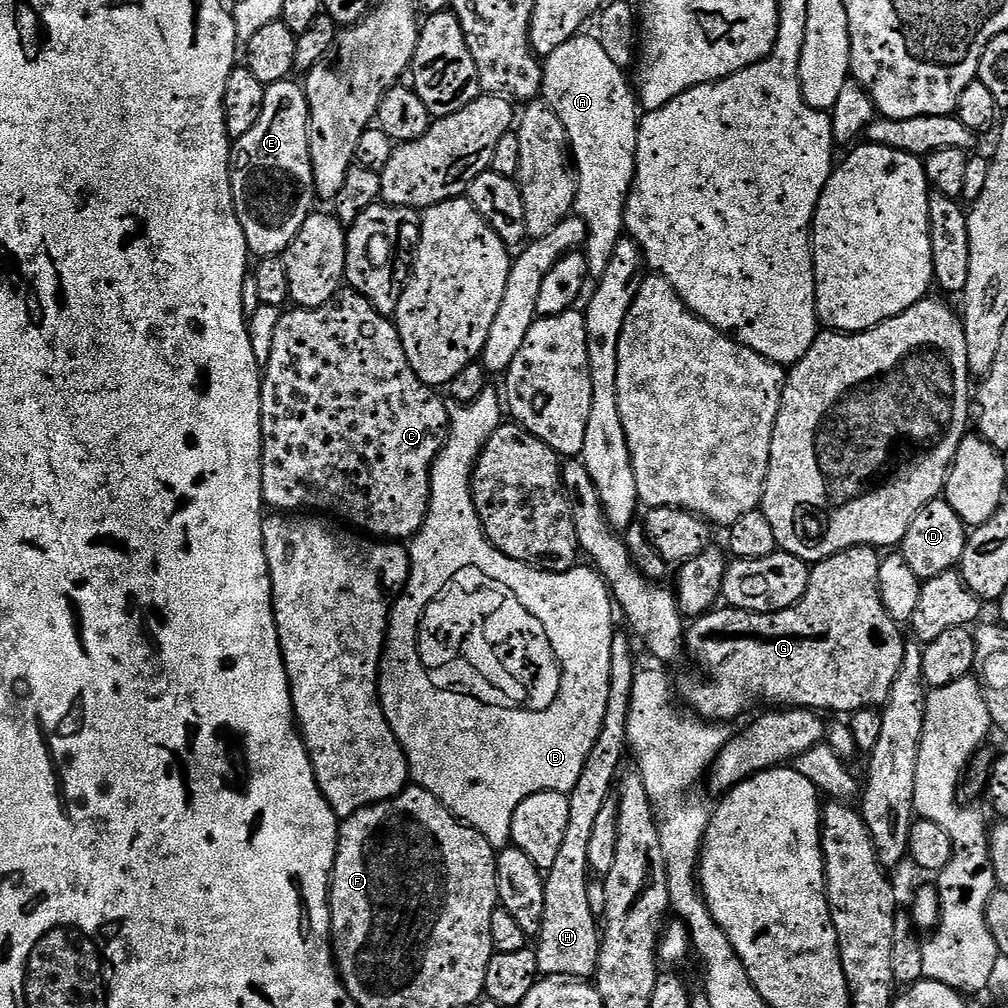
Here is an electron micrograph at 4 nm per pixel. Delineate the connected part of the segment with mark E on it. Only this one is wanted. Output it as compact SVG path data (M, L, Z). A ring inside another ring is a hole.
M280 80L278 83L269 84L264 89L262 114L259 115L258 122L254 124L253 129L243 136L240 141L240 147L244 156L240 162L242 167L231 171L232 197L235 200L234 209L236 216L239 218L239 225L242 226L243 233L246 236L247 246L251 255L256 258L277 257L286 251L287 247L292 243L297 232L299 232L304 221L307 220L310 213L313 211L312 206L316 201L315 182L313 178L313 164L310 158L309 142L308 142L308 118L307 118L307 96L304 95L304 88L301 83L294 83L294 80Z

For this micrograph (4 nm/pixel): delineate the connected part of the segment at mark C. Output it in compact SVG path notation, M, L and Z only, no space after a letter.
M340 290L333 296L332 300L326 302L317 308L297 307L294 312L285 311L280 317L277 329L274 330L273 345L270 347L270 356L268 364L263 365L262 379L260 381L260 421L262 422L262 494L264 495L265 505L269 509L279 510L284 514L296 514L299 508L317 508L320 512L333 512L336 516L341 516L344 520L349 520L356 528L361 528L364 532L369 532L369 537L379 538L384 542L408 542L419 532L421 525L424 524L424 518L428 513L428 499L430 496L430 478L432 477L432 464L438 458L442 450L445 438L448 437L448 404L439 396L435 387L426 385L414 374L410 362L406 358L406 350L402 346L400 331L397 330L395 323L389 317L378 314L374 306L364 296L358 295L351 290Z

